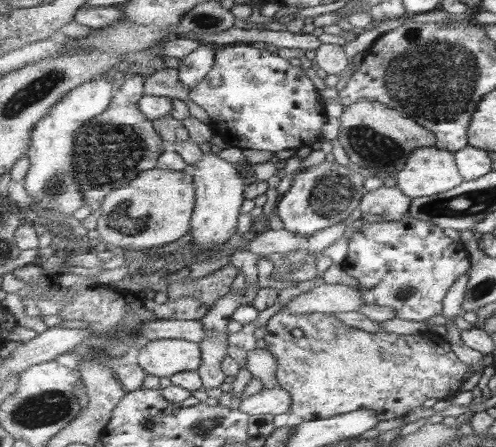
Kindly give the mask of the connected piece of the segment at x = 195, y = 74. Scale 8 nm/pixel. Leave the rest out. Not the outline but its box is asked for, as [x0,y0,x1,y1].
[177,45,216,91]

